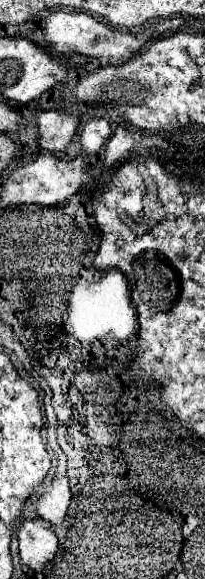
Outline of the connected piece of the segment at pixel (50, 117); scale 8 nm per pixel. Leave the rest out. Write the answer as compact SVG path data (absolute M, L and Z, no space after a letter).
M42 112L38 122L38 144L50 152L60 152L68 146L78 128L78 118L60 112Z

